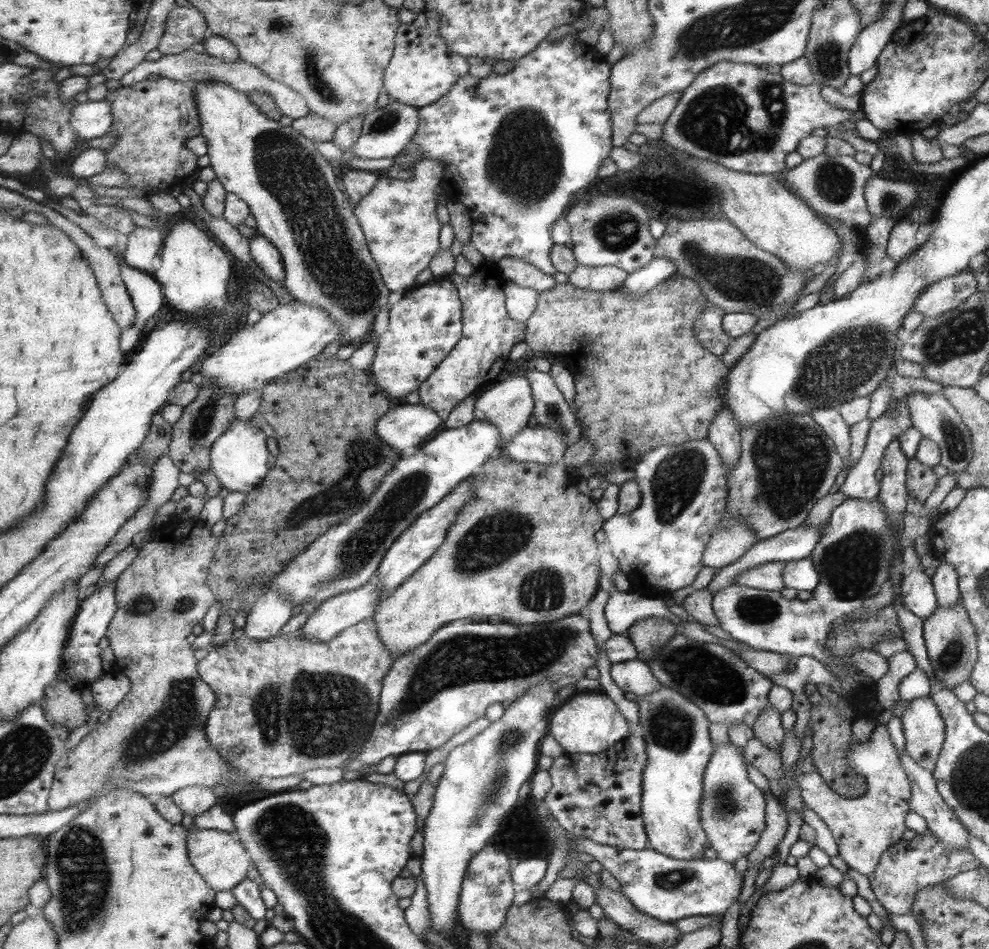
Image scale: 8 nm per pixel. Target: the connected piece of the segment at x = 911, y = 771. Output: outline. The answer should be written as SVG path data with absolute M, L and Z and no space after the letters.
M905 752L899 755L902 768L911 782L911 800L910 810L923 817L926 823L926 829L933 834L937 841L941 841L945 847L949 849L959 849L959 851L967 850L967 830L961 826L958 818L953 815L949 806L943 802L941 796L935 789L935 781L933 781L932 773L922 770L915 761L909 759Z

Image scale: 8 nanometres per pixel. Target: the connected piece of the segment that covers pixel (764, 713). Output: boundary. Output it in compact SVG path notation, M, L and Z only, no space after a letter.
M768 703L766 707L758 712L751 730L756 738L765 748L781 751L781 744L785 740L784 729L779 724L780 714Z

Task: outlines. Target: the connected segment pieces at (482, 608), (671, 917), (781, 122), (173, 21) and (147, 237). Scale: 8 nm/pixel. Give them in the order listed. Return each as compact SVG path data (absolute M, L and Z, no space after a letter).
M499 454L484 464L482 472L478 472L478 474L471 477L475 480L472 498L460 510L460 514L454 520L454 524L448 528L442 546L430 556L430 559L422 567L415 570L413 575L409 575L402 583L399 583L385 598L381 598L375 614L371 618L376 624L379 638L390 652L392 658L411 652L415 647L425 643L438 627L457 620L457 618L469 618L469 616L477 614L477 616L485 616L485 618L487 616L499 616L499 618L503 618L504 623L514 625L542 623L562 619L569 615L577 615L579 610L591 600L591 596L597 590L597 578L599 578L597 570L599 570L599 566L597 566L597 558L595 558L595 546L597 544L593 540L593 534L601 528L601 524L605 520L601 520L600 514L597 514L598 508L595 508L595 504L587 496L577 492L577 488L575 488L576 478L569 478L563 468L555 468L554 464L537 464L536 462L517 464L512 462L510 458L500 456Z
M573 837L579 852L593 856L619 882L619 890L633 908L659 922L672 923L689 916L723 915L737 901L742 878L733 863L715 859L675 860L650 848L625 850Z
M724 60L700 72L690 87L681 92L672 113L662 124L659 139L678 152L712 160L733 172L775 175L785 170L785 155L793 152L797 142L809 135L813 128L833 127L851 115L850 110L836 108L823 101L819 95L820 90L820 86L814 82L799 87L783 81L775 69Z
M176 5L167 17L165 36L157 50L162 55L174 55L189 48L197 47L212 32L207 28L203 15L193 6Z
M137 227L127 239L127 248L123 254L124 261L143 272L154 274L153 258L164 246L165 234L157 229Z

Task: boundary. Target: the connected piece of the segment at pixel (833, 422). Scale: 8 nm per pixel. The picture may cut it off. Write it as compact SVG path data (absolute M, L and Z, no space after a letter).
M838 407L810 408L809 416L823 430L823 433L834 441L839 456L844 460L843 468L847 472L853 466L848 460L849 430L847 424L839 416Z

